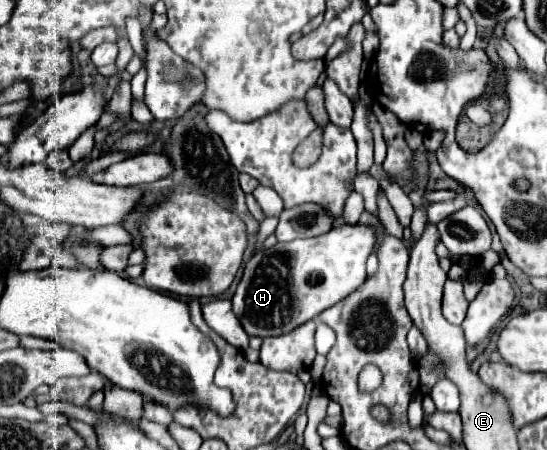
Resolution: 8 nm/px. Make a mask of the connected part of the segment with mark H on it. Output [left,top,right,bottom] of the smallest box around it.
[231,223,377,337]

